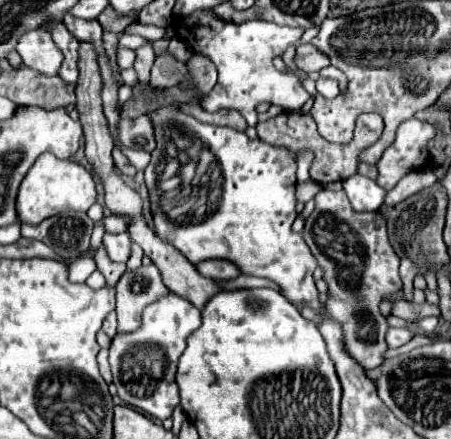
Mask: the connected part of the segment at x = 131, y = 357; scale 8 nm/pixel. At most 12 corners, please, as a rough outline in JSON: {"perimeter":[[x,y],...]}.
{"perimeter":[[178,294],[110,346],[124,404],[166,420],[200,310]]}

